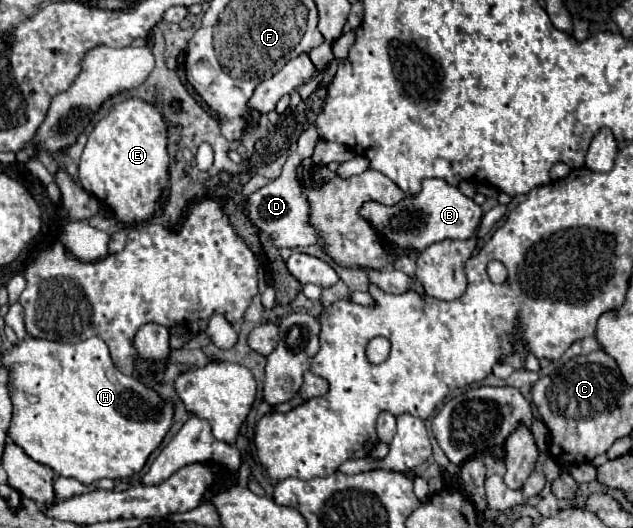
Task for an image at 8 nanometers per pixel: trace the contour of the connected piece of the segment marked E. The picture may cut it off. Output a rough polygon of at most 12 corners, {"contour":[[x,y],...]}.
{"contour":[[141,98],[89,132],[81,186],[147,220],[169,180],[167,128]]}

